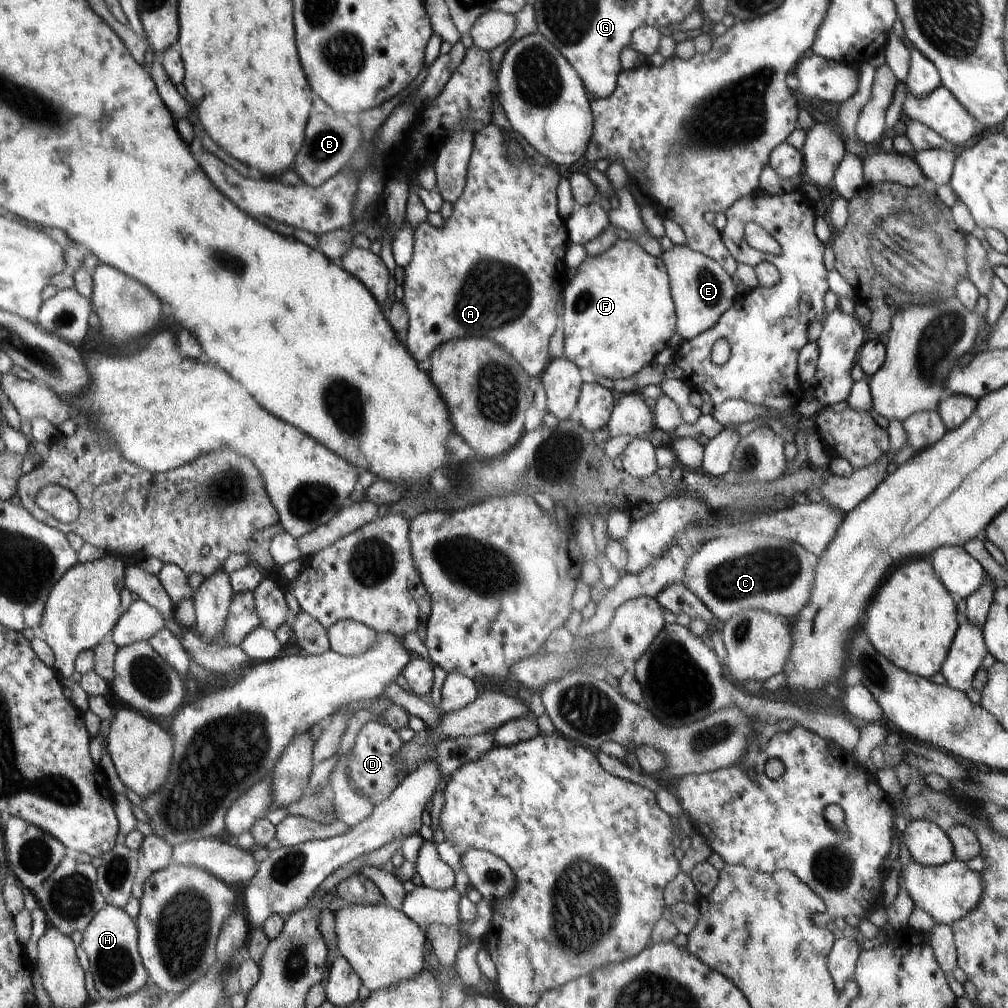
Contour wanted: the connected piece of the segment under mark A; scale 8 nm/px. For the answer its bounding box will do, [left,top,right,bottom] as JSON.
[399,125,569,378]

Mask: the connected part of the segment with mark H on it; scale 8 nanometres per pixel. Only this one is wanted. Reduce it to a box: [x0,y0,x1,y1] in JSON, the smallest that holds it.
[77,905,149,1002]

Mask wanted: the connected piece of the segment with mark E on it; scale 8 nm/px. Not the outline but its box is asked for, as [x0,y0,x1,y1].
[661,245,738,341]

